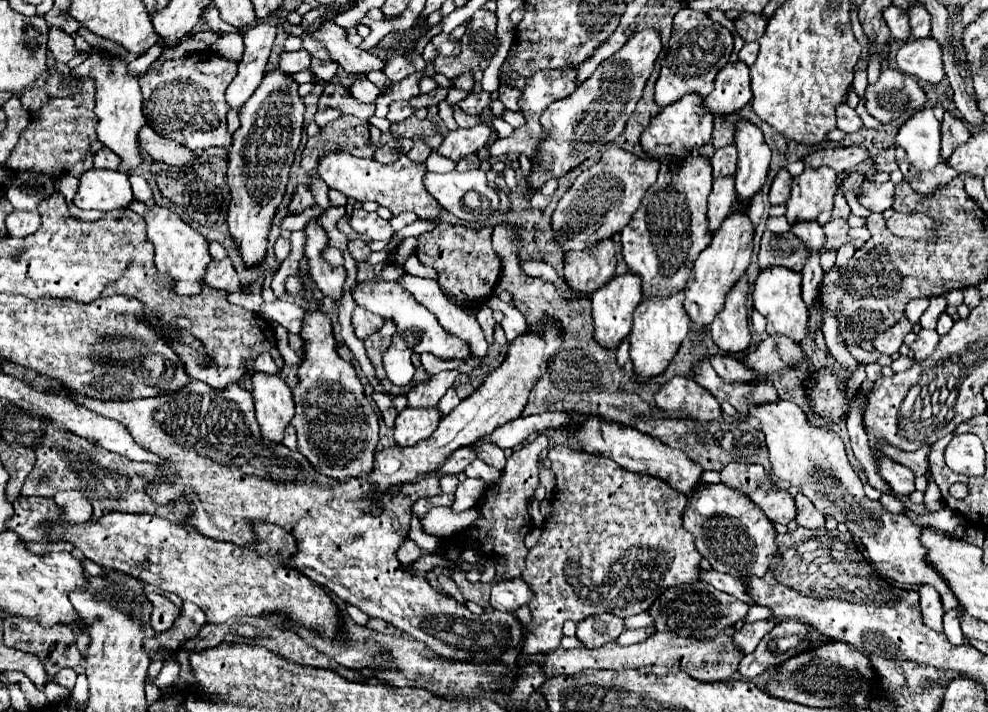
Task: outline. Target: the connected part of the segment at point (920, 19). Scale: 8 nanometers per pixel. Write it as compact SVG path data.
M917 2L917 4L911 4L907 8L907 14L909 14L909 22L911 22L911 34L915 38L925 38L925 36L931 36L931 24L929 24L929 12L927 8Z

